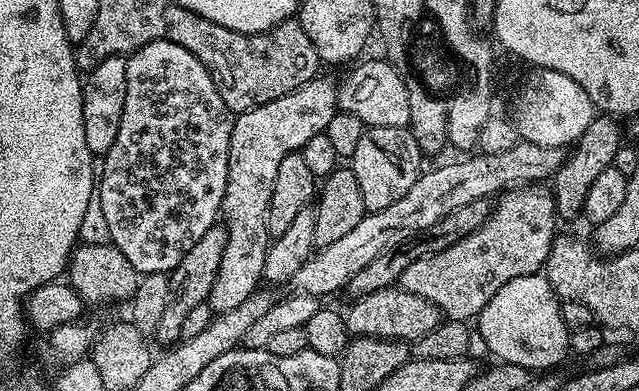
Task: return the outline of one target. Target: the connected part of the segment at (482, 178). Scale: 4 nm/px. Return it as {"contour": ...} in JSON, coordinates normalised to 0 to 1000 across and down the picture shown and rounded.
{"contour":[[[814,361],[803,371],[803,381],[790,381],[784,391],[743,391],[720,407],[725,407],[720,417],[693,417],[676,437],[664,435],[656,458],[646,463],[646,476],[640,481],[640,494],[634,494],[634,504],[615,514],[615,524],[607,524],[603,535],[568,547],[565,565],[559,565],[549,593],[538,596],[529,616],[498,634],[484,657],[484,668],[477,668],[471,688],[465,688],[452,721],[454,731],[463,747],[495,760],[518,754],[535,734],[537,742],[548,737],[552,708],[559,708],[559,698],[565,698],[565,688],[571,688],[571,678],[577,678],[584,657],[596,657],[596,647],[654,604],[657,591],[690,565],[696,545],[709,545],[709,535],[721,535],[721,524],[734,524],[734,514],[768,509],[814,473],[844,473],[861,460],[875,430],[878,386],[873,376]]]}

